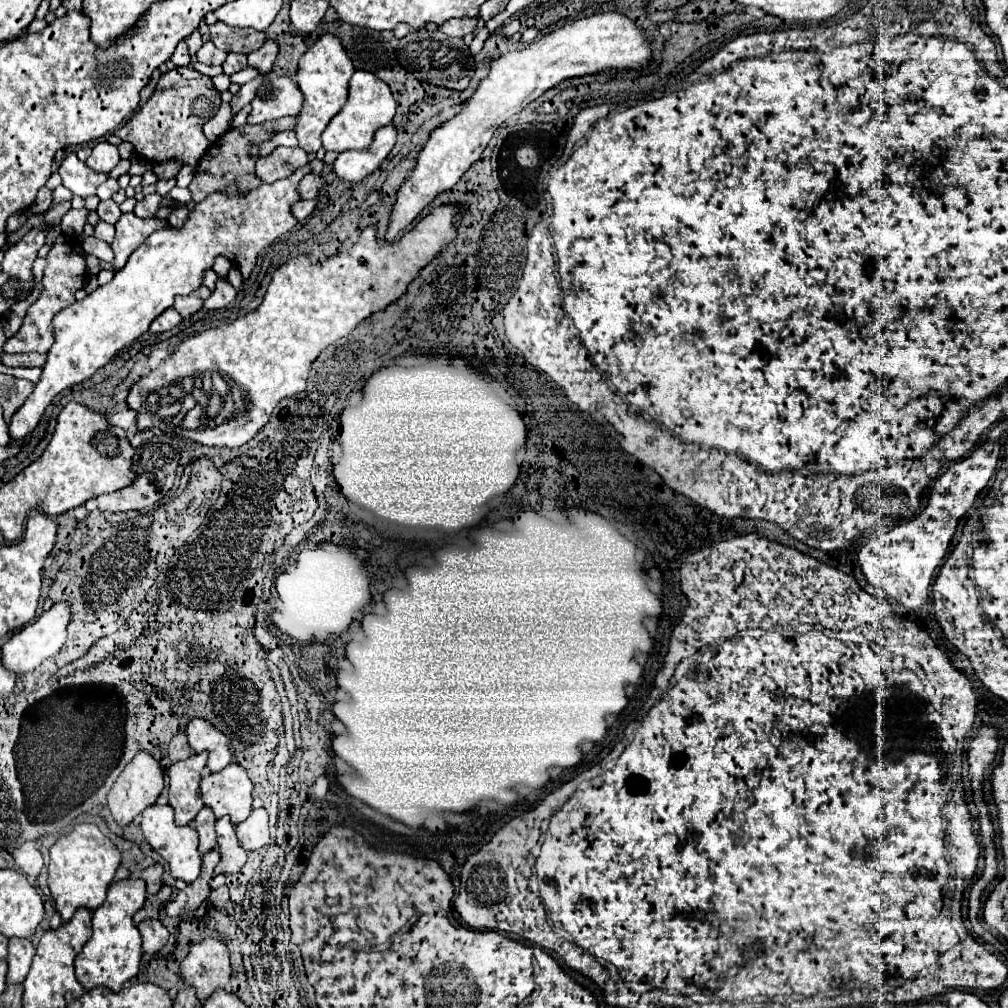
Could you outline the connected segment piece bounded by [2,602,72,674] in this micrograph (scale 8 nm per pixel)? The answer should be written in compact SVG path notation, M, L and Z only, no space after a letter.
M58 602L58 604L52 604L46 612L42 612L42 616L24 626L20 632L12 634L6 644L2 646L2 662L8 670L16 672L16 674L26 674L26 672L32 672L34 668L38 668L42 664L42 660L54 656L66 642L66 628L72 620L72 612L70 612L70 604L68 602Z

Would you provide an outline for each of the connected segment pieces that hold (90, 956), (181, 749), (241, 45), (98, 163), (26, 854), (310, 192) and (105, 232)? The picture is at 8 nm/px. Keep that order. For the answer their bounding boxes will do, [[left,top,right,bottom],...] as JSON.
[[74,880,146,992],[168,732,192,762],[210,22,266,54],[86,142,120,172],[14,842,42,880],[298,174,324,198],[94,222,114,242]]

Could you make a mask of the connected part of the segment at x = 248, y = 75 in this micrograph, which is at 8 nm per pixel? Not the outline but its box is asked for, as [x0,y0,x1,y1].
[230,68,258,84]

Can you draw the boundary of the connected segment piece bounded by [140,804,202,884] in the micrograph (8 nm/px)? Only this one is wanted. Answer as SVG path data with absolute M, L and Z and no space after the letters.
M166 804L166 806L148 806L142 812L142 820L140 820L140 828L144 832L146 842L150 844L150 848L154 852L158 852L166 862L168 862L168 870L172 874L172 878L176 880L184 880L186 884L196 880L200 874L200 852L198 852L198 832L192 826L176 826L174 824L174 810Z

